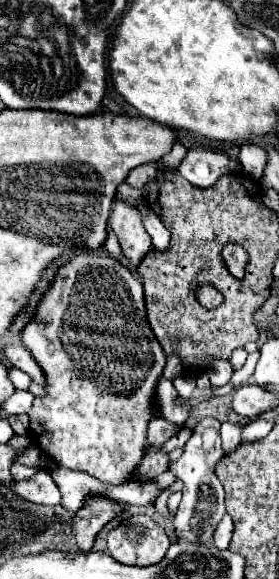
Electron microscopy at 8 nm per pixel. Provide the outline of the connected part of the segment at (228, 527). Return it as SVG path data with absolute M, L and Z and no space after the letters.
M225 515L215 531L215 537L213 537L213 545L219 547L219 549L227 549L229 543L231 543L231 537L233 537L233 521L229 515Z

